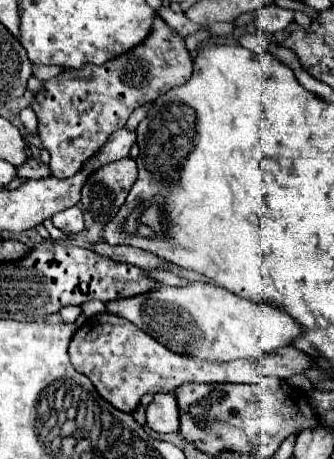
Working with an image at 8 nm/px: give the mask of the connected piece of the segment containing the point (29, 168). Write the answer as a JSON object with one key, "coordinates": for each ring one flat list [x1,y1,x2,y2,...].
{"coordinates":[[30,157,22,165,16,167,16,173,20,177,26,177,26,179,42,179,42,177,48,177,50,175,50,169,42,161,36,161,36,159]]}

